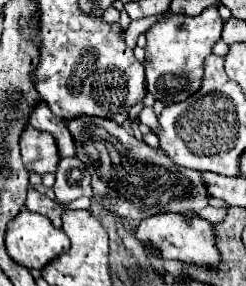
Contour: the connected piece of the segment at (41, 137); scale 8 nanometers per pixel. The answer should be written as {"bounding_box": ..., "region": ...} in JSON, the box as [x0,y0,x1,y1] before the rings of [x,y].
{"bounding_box":[19,124,59,174],"region":[[[27,124],[21,130],[19,146],[21,146],[23,164],[27,170],[33,170],[37,174],[57,170],[57,164],[59,164],[57,142],[49,132],[41,132],[31,124]]]}

